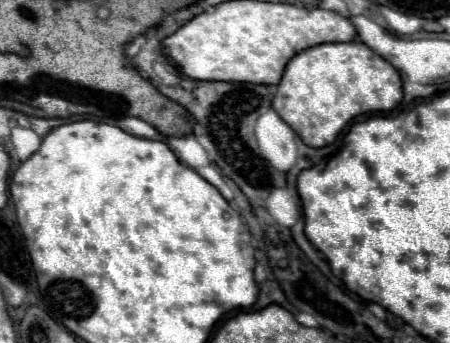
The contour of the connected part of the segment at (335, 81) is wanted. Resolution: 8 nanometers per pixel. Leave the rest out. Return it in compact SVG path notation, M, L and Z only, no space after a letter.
M362 42L318 44L296 54L278 84L272 108L306 146L332 144L346 124L366 112L388 112L402 102L400 74Z

